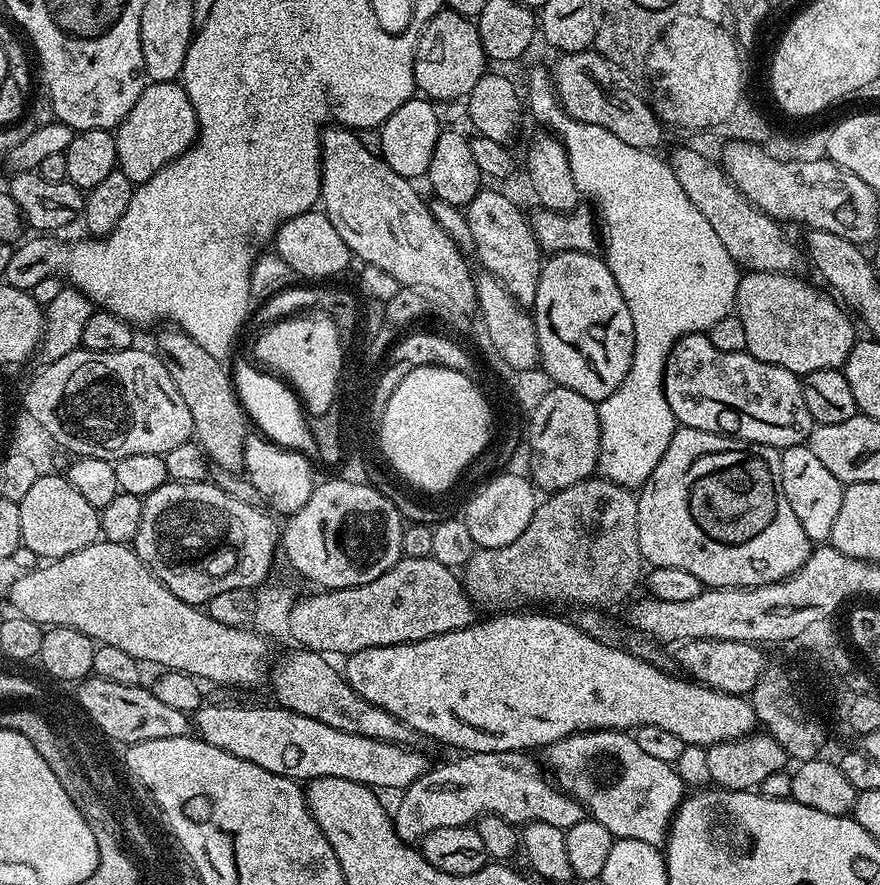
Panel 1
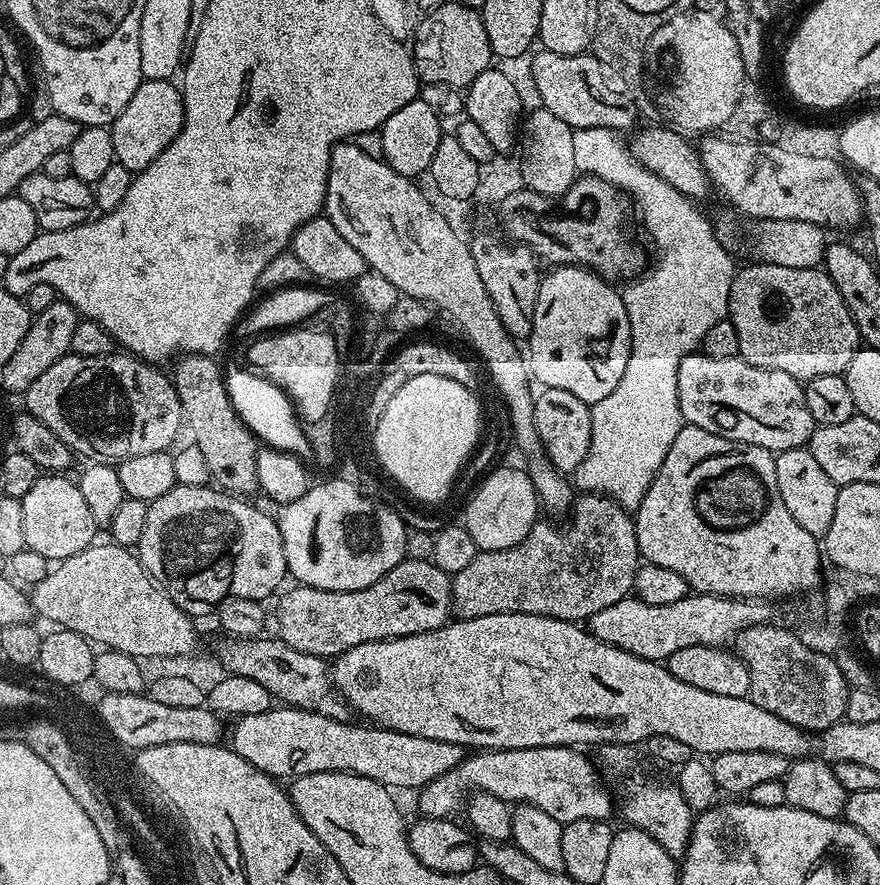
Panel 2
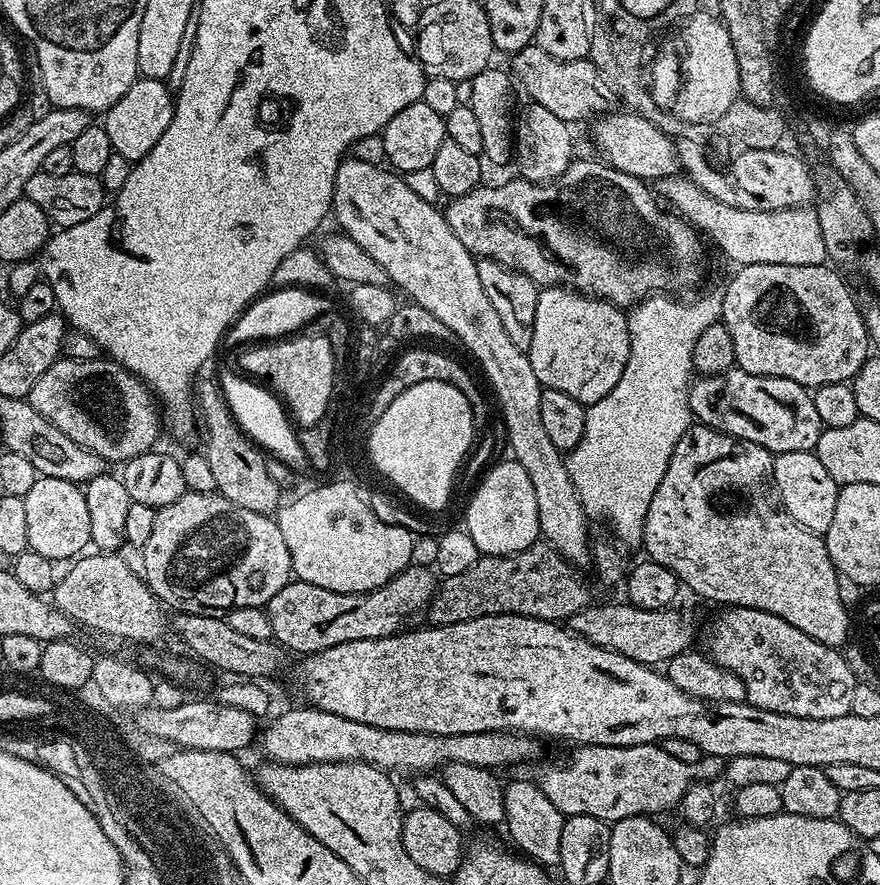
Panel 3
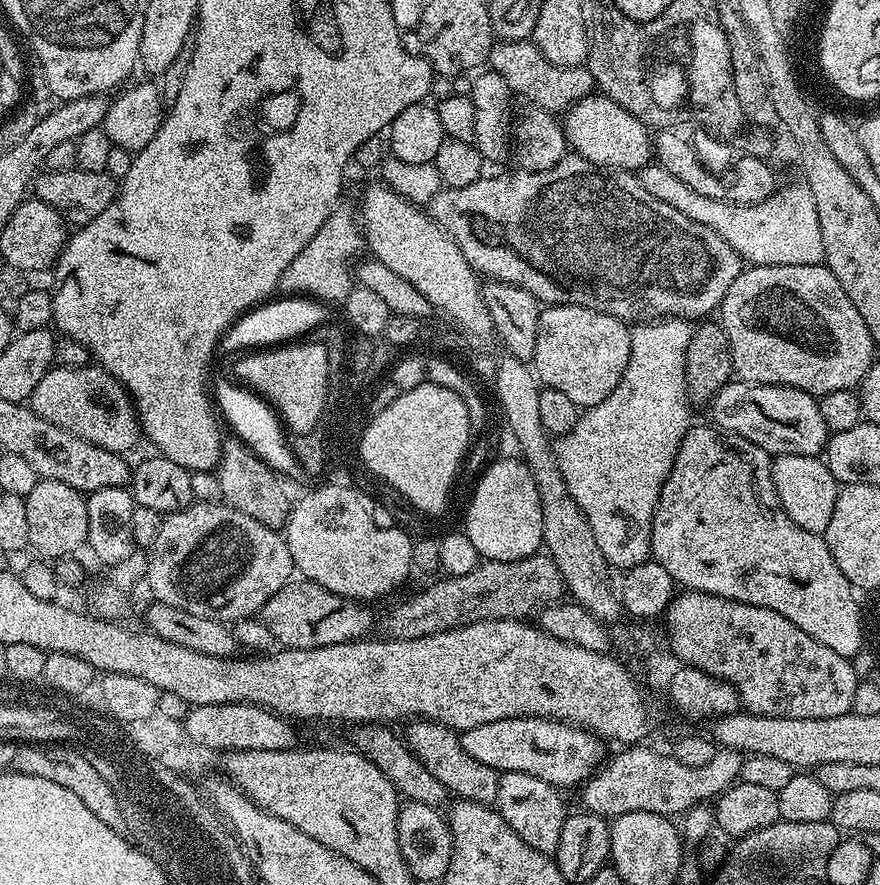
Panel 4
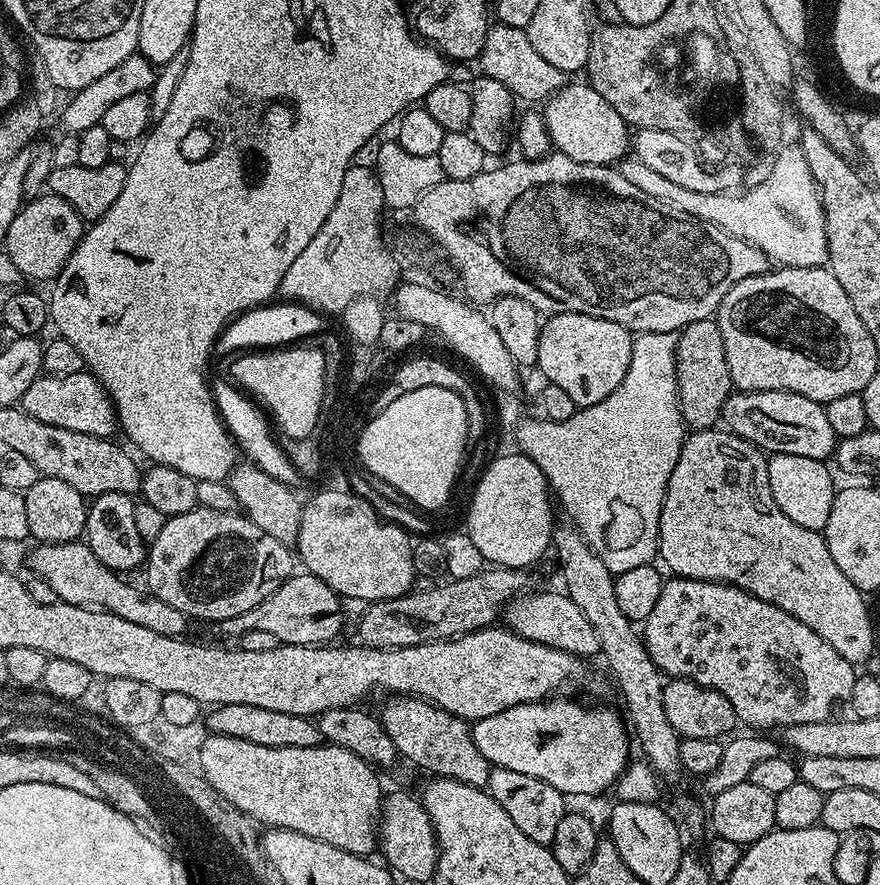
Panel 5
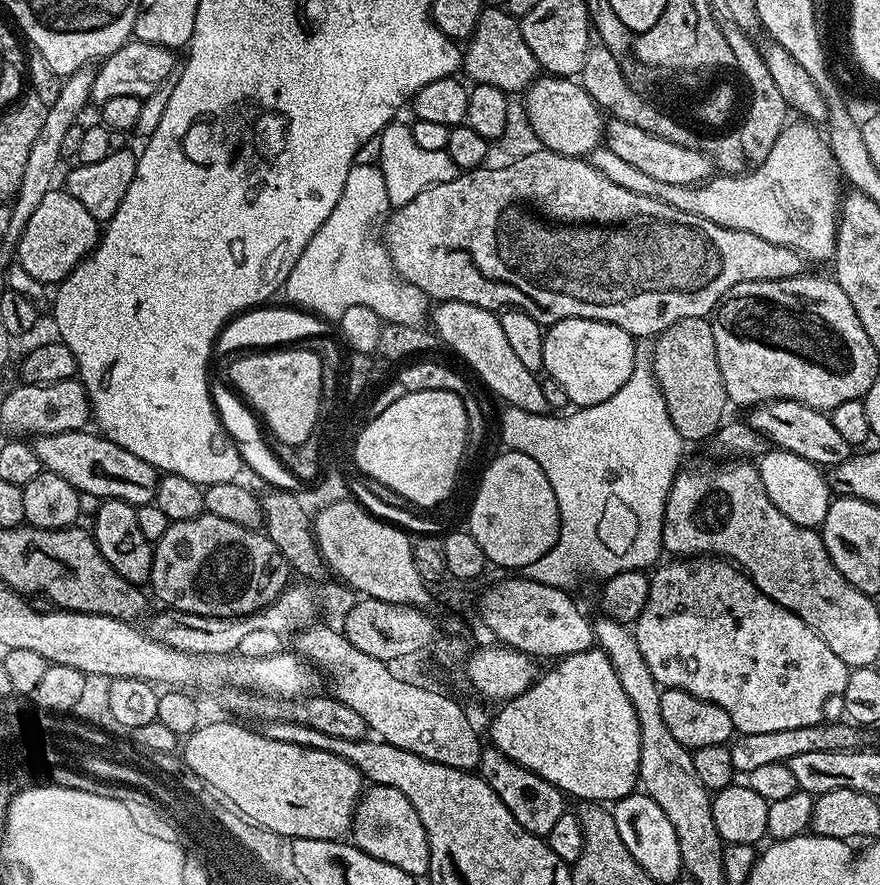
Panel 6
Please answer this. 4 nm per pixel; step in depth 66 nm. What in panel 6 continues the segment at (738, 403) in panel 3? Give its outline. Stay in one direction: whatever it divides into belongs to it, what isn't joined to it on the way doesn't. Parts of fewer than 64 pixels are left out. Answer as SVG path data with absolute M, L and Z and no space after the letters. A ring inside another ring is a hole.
M769 400L749 412L752 413L746 416L747 423L767 439L769 436L775 447L798 454L817 466L835 466L847 460L850 455L850 445L838 435L838 430L834 430L831 415L827 412L820 412L793 400Z

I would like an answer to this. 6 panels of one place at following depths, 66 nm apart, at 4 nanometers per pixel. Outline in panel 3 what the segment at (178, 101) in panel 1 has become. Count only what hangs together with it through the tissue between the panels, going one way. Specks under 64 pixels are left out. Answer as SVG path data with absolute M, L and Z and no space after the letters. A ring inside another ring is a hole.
M138 78L130 90L126 90L126 94L122 94L122 98L118 98L118 102L114 102L114 106L103 113L102 127L110 137L113 152L131 162L146 158L146 154L154 150L154 142L158 142L158 138L162 138L165 133L166 126L170 126L173 107L174 96L165 81Z

